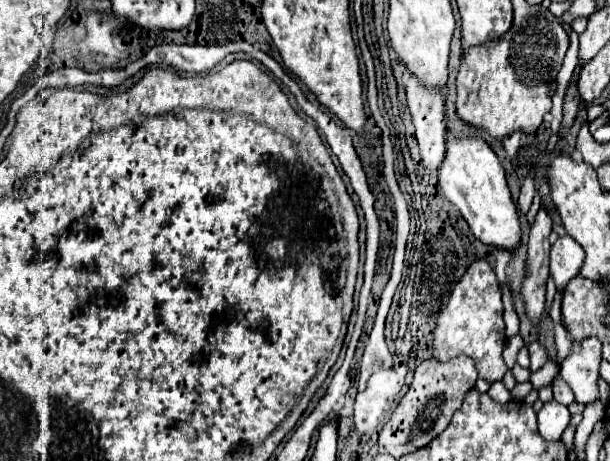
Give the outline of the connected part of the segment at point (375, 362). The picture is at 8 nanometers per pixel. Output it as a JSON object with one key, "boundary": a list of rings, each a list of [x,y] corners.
{"boundary":[[[388,281],[382,297],[380,297],[380,307],[378,307],[378,313],[376,313],[376,321],[374,321],[374,327],[372,327],[372,333],[370,333],[370,339],[368,339],[368,345],[364,349],[364,355],[362,355],[362,365],[360,365],[360,385],[358,385],[358,391],[366,389],[366,383],[370,379],[372,373],[380,371],[380,369],[388,369],[392,367],[392,355],[386,347],[386,341],[384,341],[384,321],[386,321],[386,315],[388,315],[388,309],[390,309],[390,303],[392,303],[392,297],[394,297],[394,283]]]}

